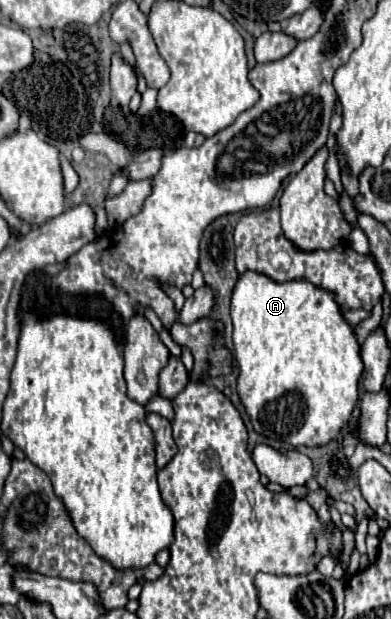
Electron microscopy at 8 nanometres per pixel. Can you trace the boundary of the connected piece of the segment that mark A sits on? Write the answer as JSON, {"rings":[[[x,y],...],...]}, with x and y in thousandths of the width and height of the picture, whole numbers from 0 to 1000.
{"rings":[[[665,439],[614,443],[593,472],[598,578],[609,588],[609,637],[660,701],[747,721],[824,721],[864,708],[916,653],[916,620],[931,588],[900,523],[885,520],[854,472],[788,452],[706,456]]]}

